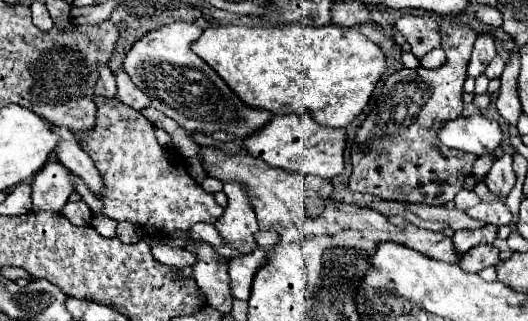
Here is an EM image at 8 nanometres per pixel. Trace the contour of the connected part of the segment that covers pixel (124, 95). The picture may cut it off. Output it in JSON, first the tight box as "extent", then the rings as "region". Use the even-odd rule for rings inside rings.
{"extent":[116,71,150,109],"region":[[[124,71],[116,73],[116,81],[118,81],[118,99],[122,103],[126,103],[132,109],[144,109],[150,105],[150,99],[130,81],[130,77]]]}

